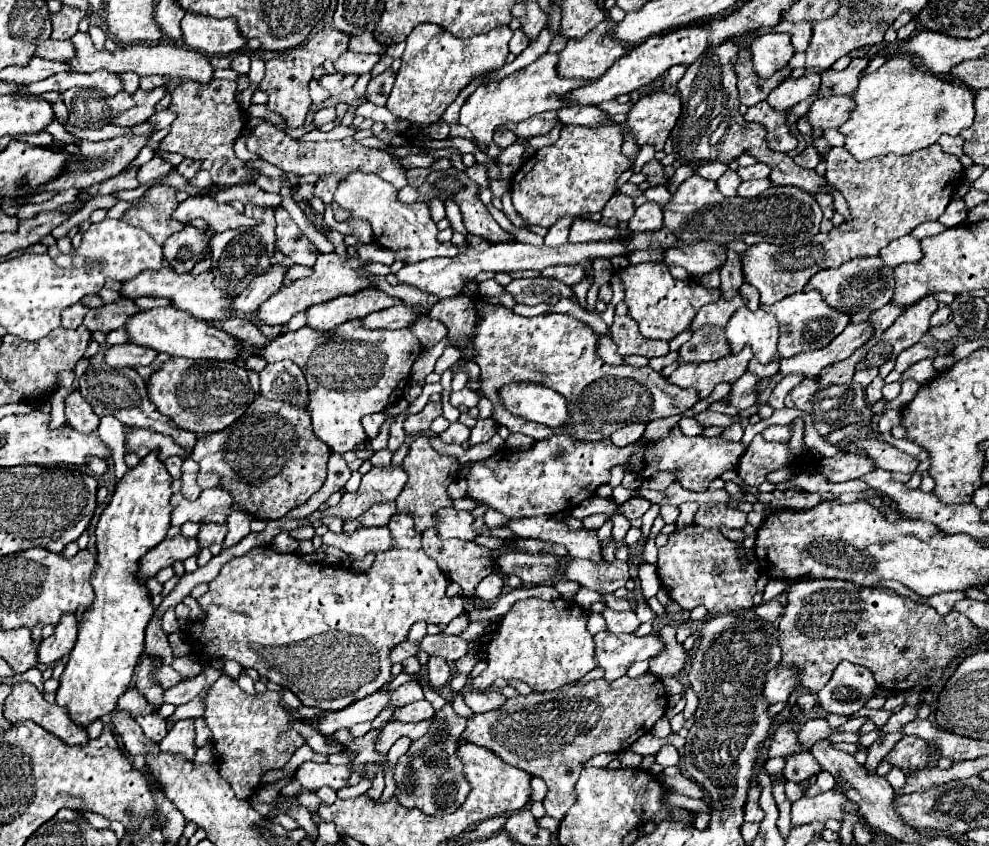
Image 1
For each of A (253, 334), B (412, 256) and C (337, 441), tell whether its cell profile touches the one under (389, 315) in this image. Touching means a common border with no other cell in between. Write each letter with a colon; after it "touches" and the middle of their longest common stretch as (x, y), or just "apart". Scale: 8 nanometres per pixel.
A: apart
B: apart
C: touches (381, 327)

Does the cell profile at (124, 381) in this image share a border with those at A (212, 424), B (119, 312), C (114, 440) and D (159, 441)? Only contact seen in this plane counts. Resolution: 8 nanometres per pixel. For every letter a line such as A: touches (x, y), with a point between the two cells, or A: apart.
A: touches (165, 415)
B: apart
C: touches (115, 418)
D: touches (163, 434)

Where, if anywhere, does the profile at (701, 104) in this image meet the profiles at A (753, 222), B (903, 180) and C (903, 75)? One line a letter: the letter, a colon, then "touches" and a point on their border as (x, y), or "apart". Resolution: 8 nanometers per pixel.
A: touches (794, 186)
B: touches (829, 181)
C: apart

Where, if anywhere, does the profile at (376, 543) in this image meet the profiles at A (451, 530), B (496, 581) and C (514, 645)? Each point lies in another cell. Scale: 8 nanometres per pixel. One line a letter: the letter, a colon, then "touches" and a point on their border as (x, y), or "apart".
A: apart
B: apart
C: apart

